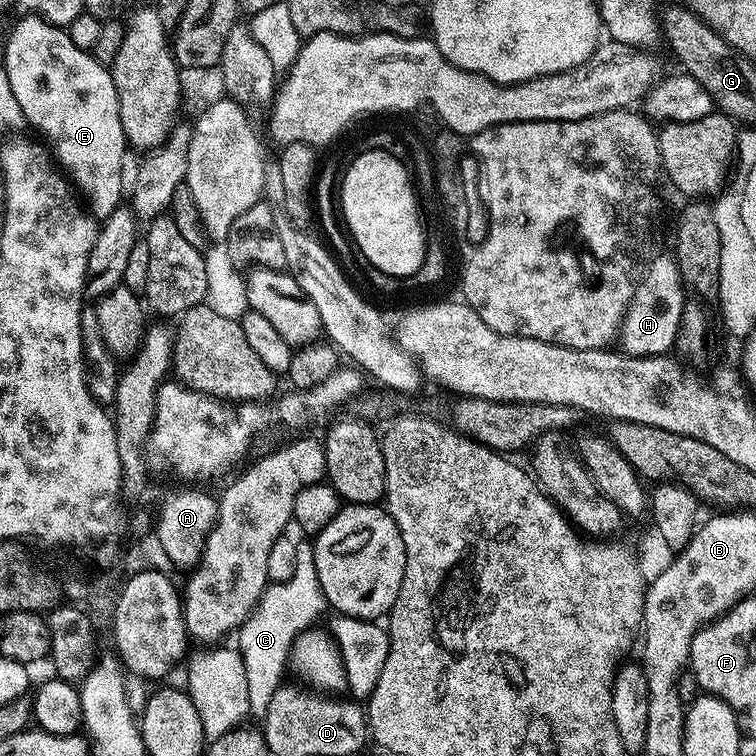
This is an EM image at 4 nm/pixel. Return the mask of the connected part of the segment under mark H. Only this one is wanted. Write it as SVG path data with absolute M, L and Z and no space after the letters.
M653 255L648 262L648 270L644 279L636 287L634 298L628 304L624 320L620 324L618 344L627 356L663 356L673 351L678 334L678 326L682 322L682 310L684 309L684 283L680 277L680 268L676 265L671 255Z

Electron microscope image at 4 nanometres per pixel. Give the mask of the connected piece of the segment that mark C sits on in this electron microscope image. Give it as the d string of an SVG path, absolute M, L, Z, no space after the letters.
M301 542L298 546L298 563L290 582L269 583L256 603L256 609L244 620L238 629L238 649L246 666L247 697L249 713L262 718L274 698L274 690L285 683L284 670L289 663L292 643L300 632L311 629L316 619L328 608L328 599L322 594L318 582L318 570L314 567L312 544Z

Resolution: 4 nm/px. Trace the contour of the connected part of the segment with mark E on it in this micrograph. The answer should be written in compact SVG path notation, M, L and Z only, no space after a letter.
M33 14L21 15L19 19L20 21L13 26L12 32L9 31L7 33L8 41L6 42L6 54L2 58L2 68L10 80L10 87L14 90L14 97L21 107L24 119L28 124L32 123L33 126L45 136L43 139L50 145L51 151L54 153L59 167L67 173L71 183L78 189L79 195L86 201L88 211L97 218L103 218L110 214L114 214L114 210L121 207L122 201L125 199L122 194L122 154L126 150L126 141L124 138L124 131L122 130L122 118L118 114L118 90L114 90L111 71L109 71L105 65L98 63L91 52L78 50L78 46L74 46L74 42L70 42L67 31L59 28L57 24L51 24L44 20L43 17Z

